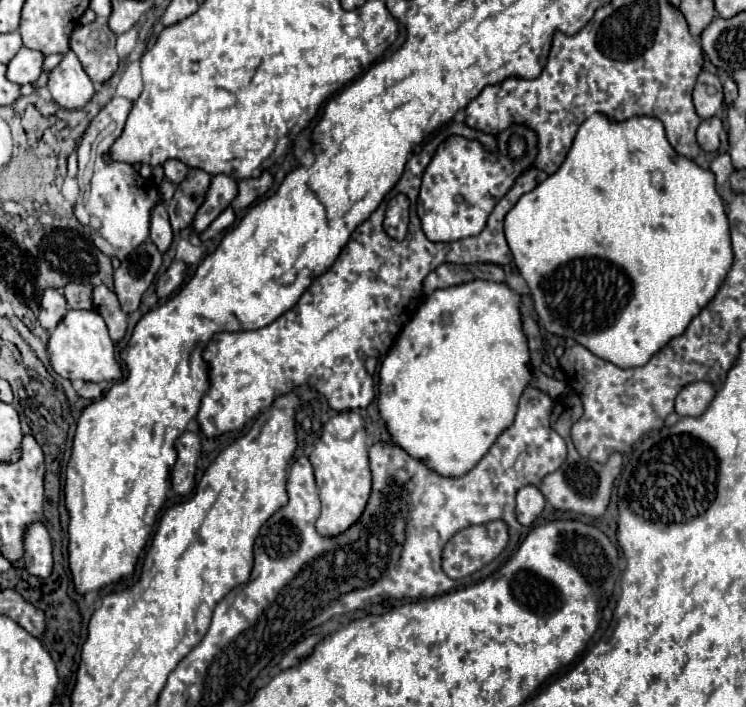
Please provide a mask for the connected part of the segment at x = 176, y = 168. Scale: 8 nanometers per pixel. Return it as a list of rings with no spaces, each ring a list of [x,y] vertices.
[[[167,160],[167,162],[163,164],[163,168],[165,168],[165,178],[167,178],[169,182],[173,182],[173,184],[183,182],[183,178],[185,178],[187,172],[189,172],[189,168],[187,168],[183,162],[179,162],[179,160]]]

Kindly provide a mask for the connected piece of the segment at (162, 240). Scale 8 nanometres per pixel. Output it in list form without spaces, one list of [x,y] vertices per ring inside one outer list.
[[[159,202],[153,210],[151,210],[151,240],[155,242],[155,246],[165,252],[171,244],[173,232],[171,232],[171,224],[169,224],[169,216],[167,216],[167,208],[163,202]]]

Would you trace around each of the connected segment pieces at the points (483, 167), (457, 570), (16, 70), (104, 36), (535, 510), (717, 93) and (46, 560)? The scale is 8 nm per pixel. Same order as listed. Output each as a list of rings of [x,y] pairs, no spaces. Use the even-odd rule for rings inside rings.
[[[515,124],[515,126],[507,128],[505,132],[501,132],[497,136],[497,142],[499,142],[499,152],[497,154],[491,154],[491,152],[483,150],[483,146],[477,140],[465,140],[465,138],[457,138],[457,136],[449,136],[437,148],[437,154],[433,156],[433,160],[425,168],[423,184],[421,184],[421,192],[419,192],[419,202],[417,202],[417,214],[421,218],[423,232],[429,240],[433,240],[433,242],[451,242],[451,240],[461,240],[461,238],[479,234],[485,228],[485,222],[487,222],[491,210],[505,196],[505,192],[513,186],[515,178],[525,168],[529,168],[533,164],[535,154],[537,154],[537,136],[535,136],[533,130]],[[511,136],[521,136],[525,140],[525,154],[521,158],[511,158],[511,154],[509,154],[509,138]],[[457,194],[463,196],[463,202],[455,202]]]
[[[503,520],[469,526],[455,534],[443,548],[443,572],[449,578],[465,578],[497,558],[507,546],[507,540],[509,530]]]
[[[21,48],[7,64],[7,80],[15,84],[33,84],[41,74],[43,54],[31,48]]]
[[[95,20],[77,26],[69,44],[93,82],[103,84],[115,74],[119,58],[115,54],[115,34],[107,24]]]
[[[525,486],[517,492],[517,520],[523,526],[531,526],[543,512],[545,498],[537,486]]]
[[[701,72],[695,84],[695,110],[701,118],[711,118],[725,108],[721,80],[711,72]]]
[[[33,522],[25,530],[23,538],[25,546],[25,568],[29,574],[47,578],[53,568],[53,556],[51,556],[51,538],[43,522]]]

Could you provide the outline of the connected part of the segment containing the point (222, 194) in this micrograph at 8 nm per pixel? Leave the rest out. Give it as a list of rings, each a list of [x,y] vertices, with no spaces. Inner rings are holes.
[[[217,174],[211,178],[211,186],[207,190],[207,198],[203,206],[195,214],[195,222],[191,224],[191,230],[195,234],[201,234],[235,198],[237,194],[237,182],[227,174]]]

